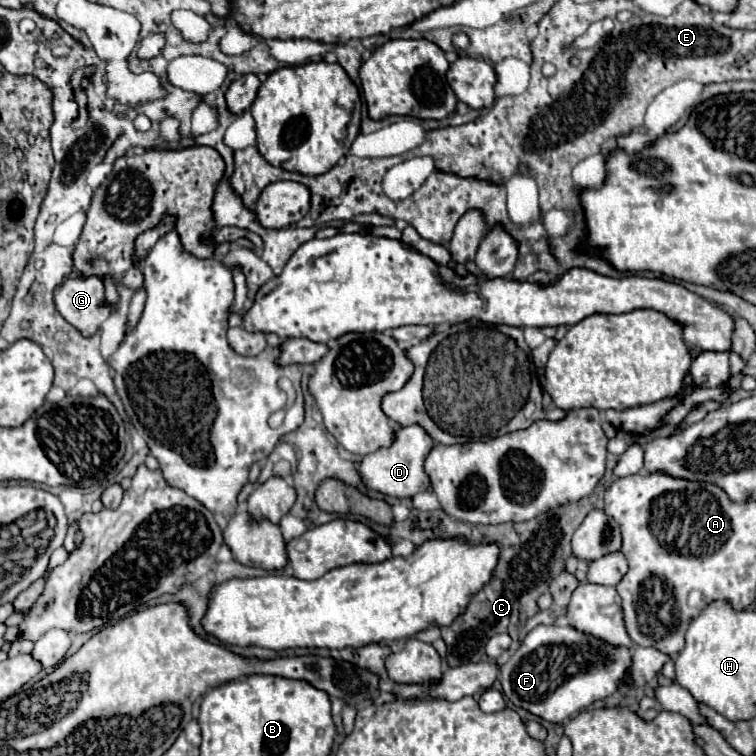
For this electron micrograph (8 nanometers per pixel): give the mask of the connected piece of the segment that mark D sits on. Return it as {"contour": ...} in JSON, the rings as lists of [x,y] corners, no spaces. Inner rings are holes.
{"contour":[[[409,425],[409,427],[401,427],[395,431],[395,441],[389,447],[377,449],[375,453],[365,455],[359,461],[359,477],[365,483],[367,489],[371,491],[379,491],[383,495],[389,497],[413,497],[425,489],[429,489],[429,477],[423,469],[423,461],[429,455],[429,451],[433,449],[433,439],[419,427],[419,425]]]}

